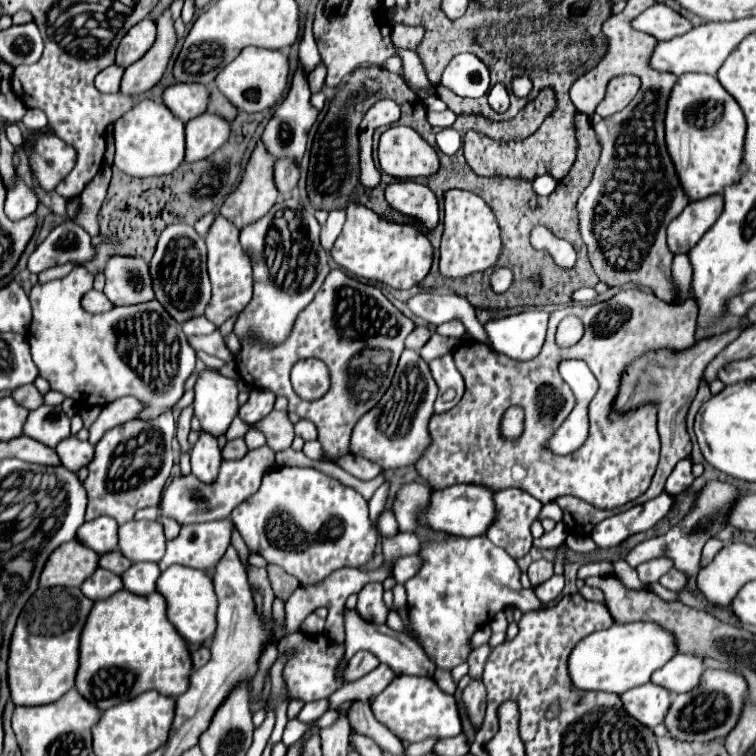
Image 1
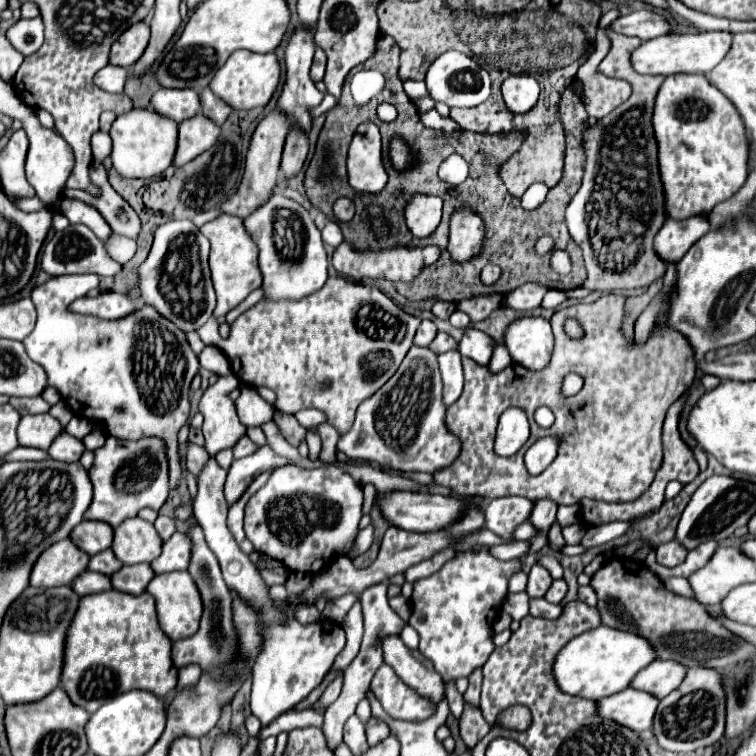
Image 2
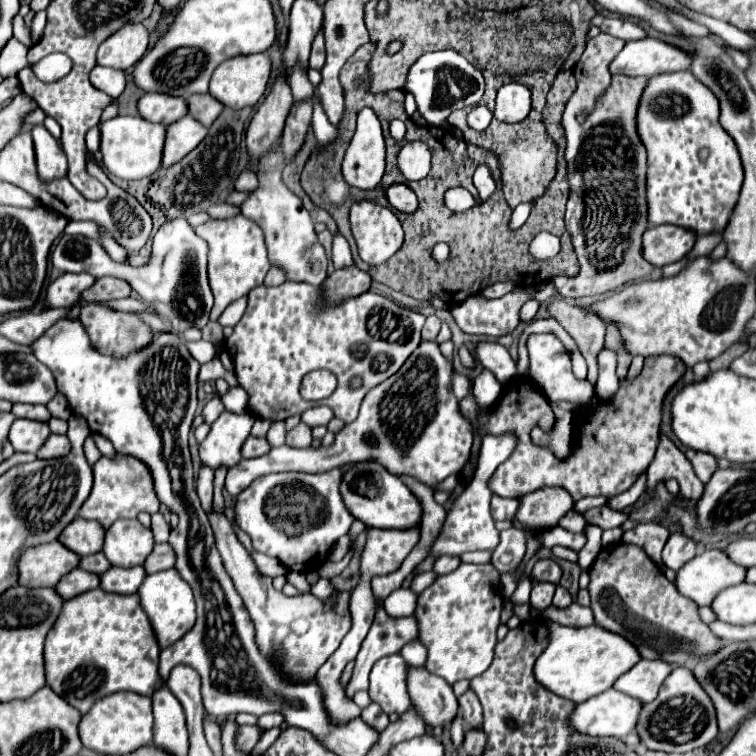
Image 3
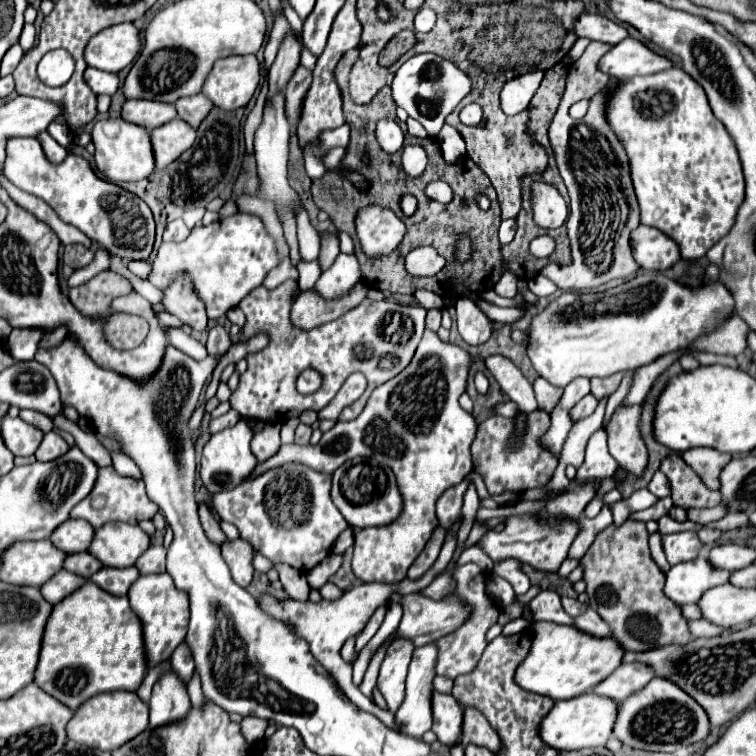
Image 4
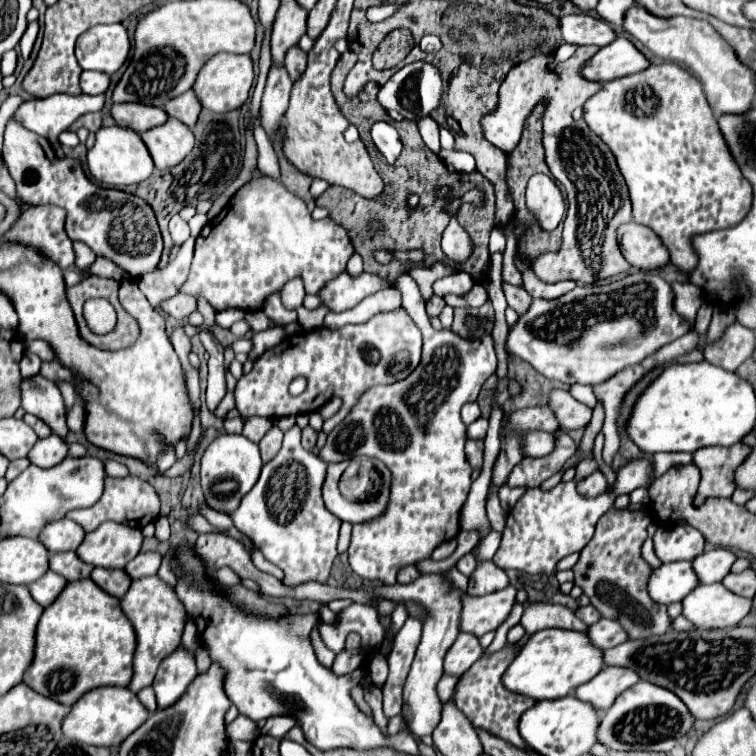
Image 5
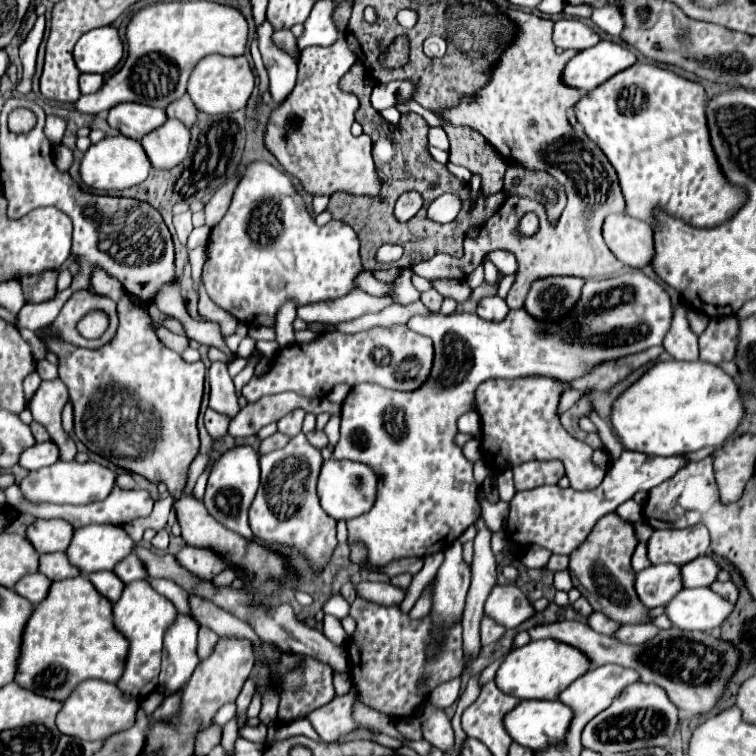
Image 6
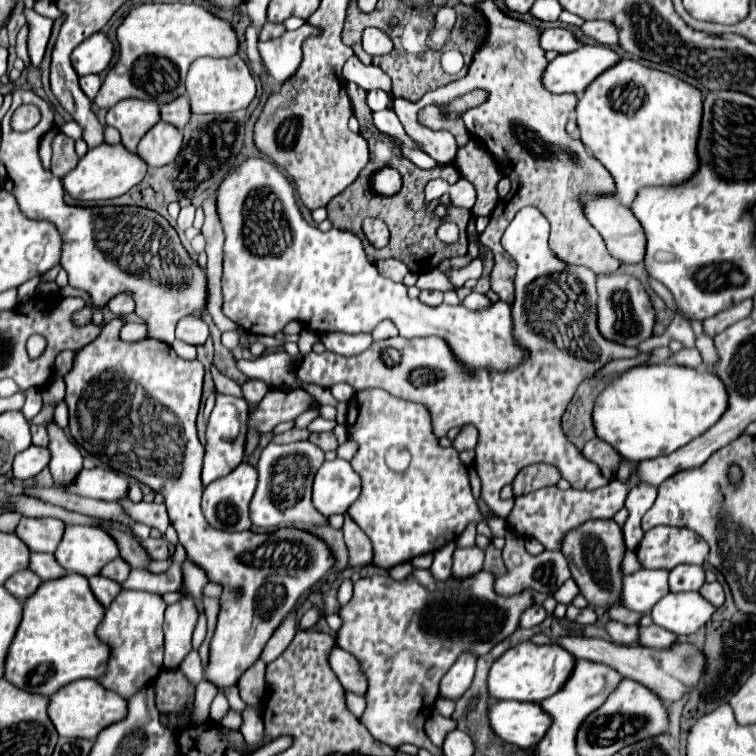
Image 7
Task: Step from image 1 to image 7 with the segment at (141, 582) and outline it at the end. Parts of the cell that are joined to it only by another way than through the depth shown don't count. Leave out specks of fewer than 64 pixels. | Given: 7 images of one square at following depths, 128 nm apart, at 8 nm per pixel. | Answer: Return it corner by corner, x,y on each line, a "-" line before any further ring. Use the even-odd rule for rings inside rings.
92,576
90,578
90,588
92,588
92,592
94,592
94,596
98,598
98,602
102,604
102,606
110,606
112,604
112,600
120,594
120,590
122,590
122,586
118,584
118,582
114,582
114,580
110,580
110,578
104,578
104,576

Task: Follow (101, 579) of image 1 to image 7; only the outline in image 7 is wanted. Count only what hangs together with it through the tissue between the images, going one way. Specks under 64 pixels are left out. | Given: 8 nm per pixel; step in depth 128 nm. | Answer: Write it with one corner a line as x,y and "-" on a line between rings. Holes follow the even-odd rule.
24,570
24,572
18,572
16,576
12,576
12,580
8,580
8,584
4,584
4,588
12,596
16,596
18,600
24,602
38,590
40,584
42,584
42,580
32,570

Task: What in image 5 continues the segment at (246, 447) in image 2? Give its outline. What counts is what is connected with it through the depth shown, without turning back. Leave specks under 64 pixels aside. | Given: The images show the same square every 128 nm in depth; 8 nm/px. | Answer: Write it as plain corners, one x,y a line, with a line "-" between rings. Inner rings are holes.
272,426
272,428
266,432
266,436
260,440
258,446
260,446
262,462
270,462
270,460
278,454
278,450
282,448
282,430
276,428
276,426

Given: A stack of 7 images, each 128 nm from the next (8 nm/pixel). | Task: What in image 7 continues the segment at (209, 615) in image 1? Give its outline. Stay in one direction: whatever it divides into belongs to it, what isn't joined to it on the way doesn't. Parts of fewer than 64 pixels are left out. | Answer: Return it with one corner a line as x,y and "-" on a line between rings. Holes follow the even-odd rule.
122,590
116,600
106,608
104,622
98,626
98,636
112,648
110,664
106,676
100,678
104,688
118,692
124,698
132,698
142,688
154,684
160,676
160,660
164,652
164,622
166,602
160,594
142,592
142,590
-
118,658
118,660
116,660

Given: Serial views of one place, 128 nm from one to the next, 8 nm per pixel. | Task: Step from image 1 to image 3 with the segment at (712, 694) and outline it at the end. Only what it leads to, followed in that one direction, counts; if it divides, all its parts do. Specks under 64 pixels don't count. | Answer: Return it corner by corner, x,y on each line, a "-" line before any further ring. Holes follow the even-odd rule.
684,666
672,670
672,676
668,676
664,688
660,688
660,696
654,702
644,704
636,732
648,748
678,754
702,748
718,736
714,704
700,682
694,678
694,672
690,668

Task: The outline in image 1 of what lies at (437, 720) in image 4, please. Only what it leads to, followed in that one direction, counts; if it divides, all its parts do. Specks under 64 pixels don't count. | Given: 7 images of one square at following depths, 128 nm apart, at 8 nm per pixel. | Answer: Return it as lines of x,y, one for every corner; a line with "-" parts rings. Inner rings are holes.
344,608
344,628
346,628
346,640
344,640
346,654
344,656
346,656
346,660
348,661
358,650
368,650
382,664
388,664
398,676
402,676
402,674
410,674
410,676
432,676
434,670
436,670
434,662
426,656
424,648
416,640
412,640
410,636
406,636
402,632
396,632
396,630
388,628
386,624
368,622
356,610

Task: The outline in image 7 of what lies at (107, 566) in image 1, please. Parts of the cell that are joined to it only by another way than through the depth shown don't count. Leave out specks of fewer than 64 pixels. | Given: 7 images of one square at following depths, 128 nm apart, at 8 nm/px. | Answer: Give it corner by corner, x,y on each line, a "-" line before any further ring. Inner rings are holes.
32,554
30,556
30,570
34,574
38,574
42,580
56,580
66,574
64,568
60,568
60,564
56,562
54,554

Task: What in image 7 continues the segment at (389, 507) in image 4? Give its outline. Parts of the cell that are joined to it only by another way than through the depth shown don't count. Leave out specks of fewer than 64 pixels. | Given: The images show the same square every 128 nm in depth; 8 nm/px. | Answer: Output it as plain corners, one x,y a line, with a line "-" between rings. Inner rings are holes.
348,460
324,462
314,478
312,502
324,516
346,514
346,510
358,500
362,492
362,480

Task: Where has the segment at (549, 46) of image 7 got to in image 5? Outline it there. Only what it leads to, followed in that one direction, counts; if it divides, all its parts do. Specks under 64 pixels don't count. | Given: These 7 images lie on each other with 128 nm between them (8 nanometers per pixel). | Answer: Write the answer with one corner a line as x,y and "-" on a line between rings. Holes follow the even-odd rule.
570,14
560,18
562,24
562,40
570,44
596,44
606,46
616,40
616,32
602,18
594,18
590,14

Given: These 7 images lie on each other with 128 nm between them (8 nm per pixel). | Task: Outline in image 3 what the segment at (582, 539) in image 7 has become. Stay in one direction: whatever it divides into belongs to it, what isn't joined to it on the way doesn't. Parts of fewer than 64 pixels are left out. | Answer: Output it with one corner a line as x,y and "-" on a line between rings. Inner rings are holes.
614,544
608,548
602,548
598,558
594,560
592,568
588,570
590,574
590,598
592,598
592,612
594,612
594,620
610,630
616,632
620,636
624,636
626,640
630,640
642,658
648,660
664,660
672,666
694,666
696,662
716,654
718,650
724,648
724,640
714,636
712,630
708,628
708,624
704,624
700,620
698,614
698,604
692,602
690,598
682,596
676,586
662,574
662,570
658,568
656,562
652,562
646,552
638,546
628,546
628,544

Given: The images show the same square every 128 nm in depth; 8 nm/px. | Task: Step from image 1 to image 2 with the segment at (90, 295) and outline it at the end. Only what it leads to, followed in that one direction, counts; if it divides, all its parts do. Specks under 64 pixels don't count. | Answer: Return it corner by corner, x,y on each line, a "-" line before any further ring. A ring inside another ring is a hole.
118,292
100,294
96,298
88,298
88,296
78,298
76,302
72,302
70,308
80,314
90,314
90,316
108,318
108,320
116,320
116,318
126,316
128,312
136,310
134,302
130,302
124,294
118,294

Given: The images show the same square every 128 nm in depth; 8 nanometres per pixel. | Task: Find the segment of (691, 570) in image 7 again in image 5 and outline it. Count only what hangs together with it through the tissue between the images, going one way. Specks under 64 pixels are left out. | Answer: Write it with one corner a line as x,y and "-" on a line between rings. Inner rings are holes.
712,548
700,554
692,564
702,584
714,584
714,582
720,582
730,572
734,562
736,562
736,554
732,554
730,550

